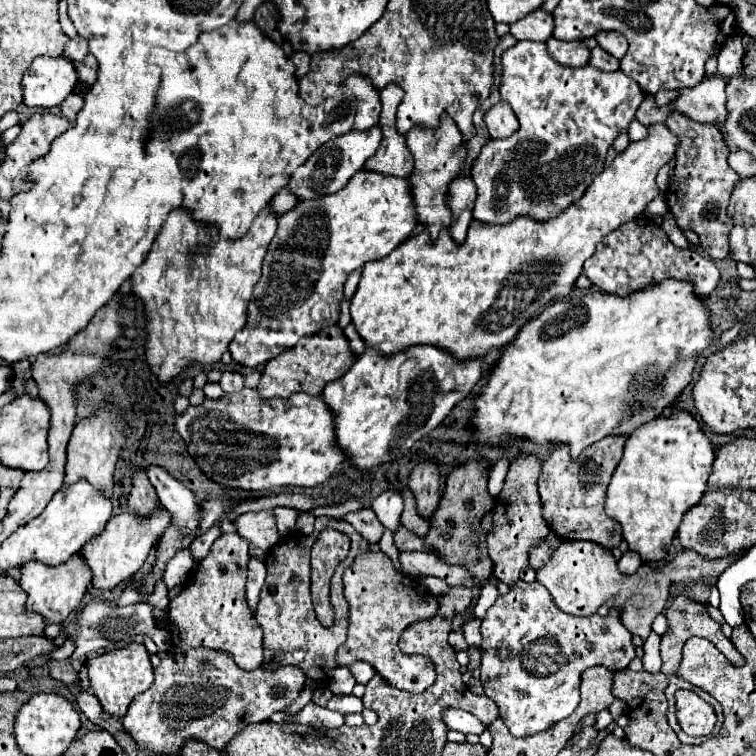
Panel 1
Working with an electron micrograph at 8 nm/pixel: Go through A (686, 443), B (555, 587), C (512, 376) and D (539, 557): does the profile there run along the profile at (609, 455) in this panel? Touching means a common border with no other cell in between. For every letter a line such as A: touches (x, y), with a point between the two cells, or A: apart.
A: touches (606, 493)
B: touches (589, 541)
C: touches (568, 450)
D: touches (557, 535)

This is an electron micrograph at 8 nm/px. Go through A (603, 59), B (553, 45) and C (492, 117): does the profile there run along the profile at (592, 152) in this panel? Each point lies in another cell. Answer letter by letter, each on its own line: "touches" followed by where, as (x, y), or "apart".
A: touches (601, 69)
B: touches (562, 63)
C: touches (515, 117)

